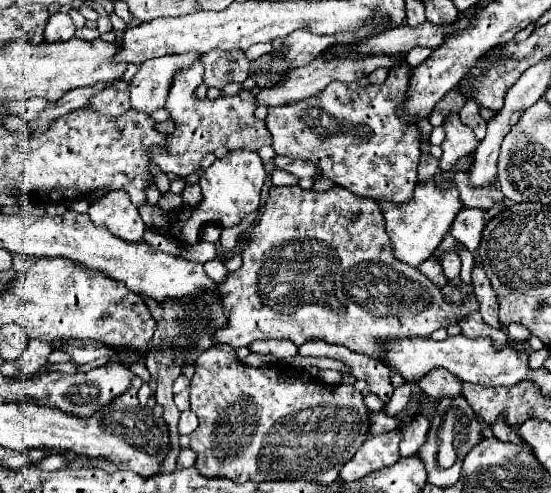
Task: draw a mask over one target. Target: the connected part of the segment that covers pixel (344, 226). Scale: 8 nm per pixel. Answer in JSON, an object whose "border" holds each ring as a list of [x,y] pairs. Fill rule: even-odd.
{"border":[[[273,186],[269,190],[269,198],[263,206],[263,216],[257,222],[257,226],[253,228],[251,240],[247,244],[247,248],[243,250],[243,266],[235,272],[229,272],[227,278],[223,282],[217,284],[217,288],[221,288],[221,298],[223,298],[223,308],[225,308],[225,316],[229,320],[227,328],[219,330],[215,334],[215,342],[219,344],[229,344],[231,348],[241,348],[241,346],[249,346],[255,340],[269,340],[269,338],[277,338],[277,340],[291,340],[295,346],[301,346],[309,340],[323,340],[327,344],[341,344],[347,346],[353,352],[359,354],[367,354],[375,360],[381,360],[381,352],[385,352],[383,344],[389,340],[401,340],[401,338],[429,338],[433,330],[437,328],[445,328],[451,322],[457,322],[461,316],[467,316],[473,310],[479,310],[479,304],[475,300],[475,296],[471,294],[461,306],[453,306],[449,302],[443,300],[439,288],[425,276],[421,274],[417,268],[407,266],[399,260],[395,260],[393,250],[391,250],[391,242],[389,236],[385,232],[385,218],[381,216],[381,208],[373,198],[365,198],[365,196],[357,196],[351,194],[347,188],[341,186],[333,186],[327,192],[315,192],[315,190],[303,190],[299,186]]]}

